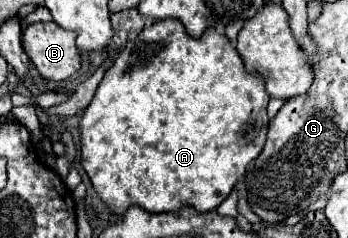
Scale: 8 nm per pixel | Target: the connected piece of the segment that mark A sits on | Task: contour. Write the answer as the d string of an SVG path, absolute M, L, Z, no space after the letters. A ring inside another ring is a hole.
M162 19L150 27L144 27L132 43L128 39L124 49L114 59L114 65L104 73L104 79L100 81L92 103L86 107L86 111L80 119L80 125L78 125L80 155L82 155L80 163L86 169L90 181L92 181L92 187L98 193L98 197L102 199L102 203L118 217L122 217L122 213L126 213L126 209L132 205L138 205L148 213L176 213L182 207L192 207L198 213L208 213L208 211L216 209L230 195L238 177L244 175L248 163L252 159L256 159L258 153L262 151L264 141L266 141L266 131L268 131L268 115L266 115L268 101L270 101L270 97L264 89L262 77L246 73L242 59L238 57L238 51L232 47L232 43L224 35L216 33L214 29L206 29L206 33L200 39L190 39L190 35L186 33L186 29L182 27L180 21Z

